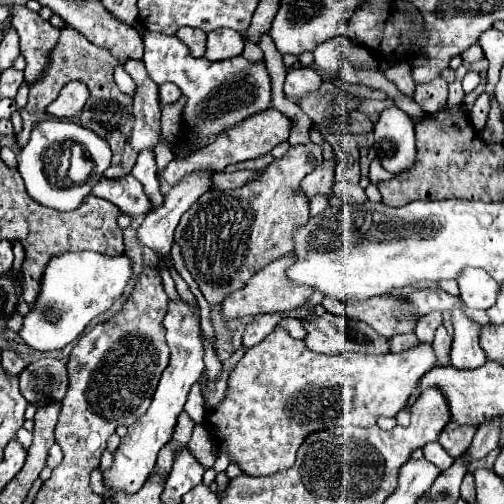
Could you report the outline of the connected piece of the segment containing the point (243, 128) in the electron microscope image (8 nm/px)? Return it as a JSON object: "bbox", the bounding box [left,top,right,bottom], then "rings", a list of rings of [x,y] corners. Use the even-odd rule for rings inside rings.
{"bbox":[158,107,292,185],"rings":[[[276,107],[264,109],[262,113],[254,113],[254,115],[246,117],[244,121],[240,121],[238,125],[218,133],[218,137],[212,143],[208,143],[206,147],[202,147],[194,155],[190,155],[186,159],[170,161],[170,165],[158,175],[158,179],[168,181],[170,185],[176,185],[186,173],[192,173],[192,171],[198,171],[198,169],[210,169],[214,173],[220,173],[230,163],[242,163],[242,161],[248,161],[248,159],[268,155],[276,145],[280,145],[282,141],[286,141],[290,137],[290,127],[292,127],[292,121],[284,113],[280,113]]]}

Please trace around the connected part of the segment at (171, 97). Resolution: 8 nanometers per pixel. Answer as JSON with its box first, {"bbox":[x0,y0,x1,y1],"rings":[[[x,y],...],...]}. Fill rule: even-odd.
{"bbox":[158,83,182,105],"rings":[[[164,83],[164,85],[160,85],[160,89],[158,89],[158,97],[160,97],[160,103],[162,103],[162,105],[170,105],[170,103],[178,101],[180,95],[182,95],[180,89],[174,87],[174,85],[170,85],[170,83]]]}

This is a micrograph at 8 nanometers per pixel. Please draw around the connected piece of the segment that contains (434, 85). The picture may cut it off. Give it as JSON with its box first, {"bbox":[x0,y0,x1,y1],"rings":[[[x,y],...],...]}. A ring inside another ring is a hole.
{"bbox":[414,77,448,113],"rings":[[[436,77],[434,81],[426,83],[426,85],[416,85],[416,93],[414,93],[414,101],[426,111],[426,113],[436,113],[446,105],[448,99],[448,83],[444,81],[444,77]]]}

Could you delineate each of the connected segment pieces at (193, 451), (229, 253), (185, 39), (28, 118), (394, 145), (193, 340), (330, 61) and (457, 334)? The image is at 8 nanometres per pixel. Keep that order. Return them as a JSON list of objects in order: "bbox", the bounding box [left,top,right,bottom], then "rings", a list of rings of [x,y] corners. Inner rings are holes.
[{"bbox":[186,425,216,469],"rings":[[[196,425],[194,427],[194,433],[192,433],[192,439],[188,441],[186,445],[188,453],[204,467],[204,469],[210,469],[216,461],[214,457],[214,445],[210,441],[210,433],[206,433],[206,427],[204,425]]]},{"bbox":[174,143,322,305],"rings":[[[308,143],[290,147],[286,157],[272,161],[260,179],[240,189],[206,191],[180,219],[174,241],[180,245],[182,259],[208,303],[220,305],[226,295],[246,285],[246,281],[270,261],[290,249],[290,231],[310,219],[308,199],[300,181],[322,161],[318,145]]]},{"bbox":[176,27,206,57],"rings":[[[186,27],[186,29],[178,29],[176,37],[178,37],[184,45],[190,47],[190,51],[194,53],[194,57],[202,57],[202,55],[204,55],[204,51],[206,51],[206,33],[202,33],[202,31],[198,31],[198,29]]]},{"bbox":[20,29,138,179],"rings":[[[62,29],[60,31],[60,41],[58,47],[52,53],[50,65],[46,69],[46,77],[42,77],[42,81],[36,81],[30,87],[30,95],[28,95],[28,105],[26,109],[20,111],[22,119],[24,119],[24,131],[22,135],[30,133],[32,129],[32,117],[36,113],[46,113],[46,107],[58,97],[60,89],[70,83],[70,81],[80,81],[90,89],[90,97],[84,105],[84,109],[76,115],[80,119],[80,125],[92,129],[94,133],[98,133],[98,137],[106,139],[110,143],[112,149],[112,167],[106,169],[104,177],[114,179],[114,177],[122,177],[128,175],[136,163],[138,153],[134,153],[134,149],[130,147],[130,135],[132,135],[132,97],[122,93],[112,77],[112,69],[118,61],[114,57],[110,57],[110,53],[106,53],[104,49],[98,49],[96,45],[90,45],[90,41],[86,41],[86,37],[82,37],[80,33],[74,33],[72,29]]]},{"bbox":[374,105,416,173],"rings":[[[394,105],[384,109],[374,127],[374,137],[378,159],[388,171],[400,173],[414,165],[416,161],[414,123],[402,109]]]},{"bbox":[104,299,204,495],"rings":[[[182,299],[176,303],[170,303],[168,315],[164,317],[164,327],[166,327],[166,341],[172,351],[170,363],[160,377],[160,383],[154,393],[150,409],[146,411],[146,415],[142,419],[138,419],[134,425],[128,427],[128,435],[122,437],[120,447],[114,451],[112,465],[108,467],[108,471],[104,471],[104,483],[112,491],[124,491],[126,495],[134,495],[144,485],[146,477],[154,469],[158,451],[166,443],[172,441],[174,425],[176,425],[178,415],[184,409],[190,387],[198,381],[200,373],[204,371],[204,349],[202,349],[202,341],[198,335],[200,333],[198,311],[190,309]]]},{"bbox":[312,35,378,77],"rings":[[[346,35],[332,37],[332,39],[326,39],[326,41],[318,43],[314,47],[312,55],[314,55],[316,69],[320,69],[320,73],[324,73],[328,77],[338,75],[338,69],[342,67],[344,59],[350,61],[354,67],[358,67],[360,63],[368,63],[370,65],[368,69],[378,67],[378,63],[368,53],[368,49],[362,49],[358,45],[350,45],[350,39]]]},{"bbox":[452,309,488,369],"rings":[[[454,309],[454,341],[452,341],[452,367],[478,369],[488,361],[478,343],[480,325],[472,323],[460,309]]]}]

